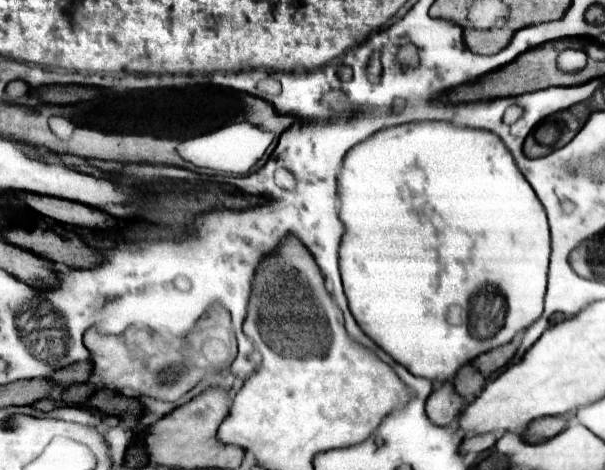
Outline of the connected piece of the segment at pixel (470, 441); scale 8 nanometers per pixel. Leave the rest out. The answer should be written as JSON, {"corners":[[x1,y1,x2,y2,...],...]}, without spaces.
{"corners":[[481,434,481,436,469,436,463,438,459,452,461,454,481,454,485,450,489,450,497,440,497,434]]}

